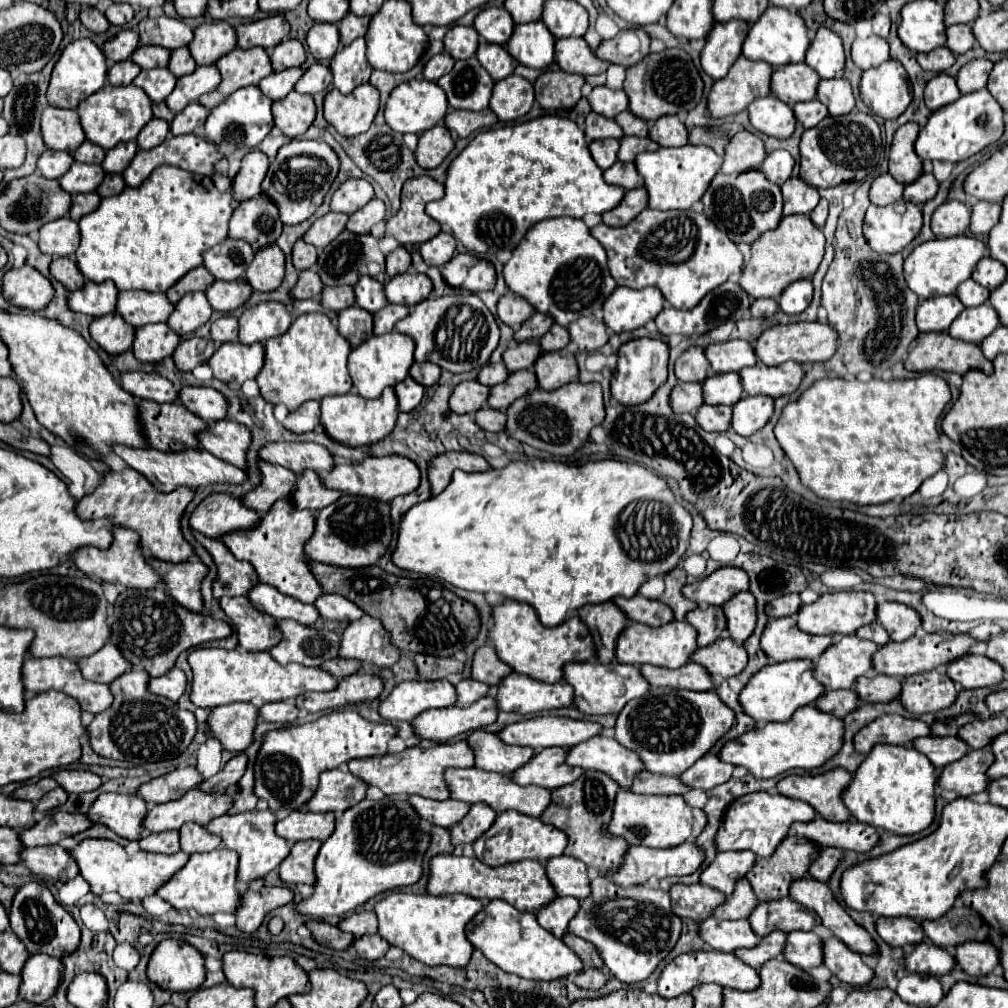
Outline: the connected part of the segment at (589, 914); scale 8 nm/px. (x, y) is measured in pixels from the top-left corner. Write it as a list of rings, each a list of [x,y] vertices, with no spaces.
[[[596,877],[590,887],[590,897],[580,901],[580,911],[570,921],[570,933],[590,941],[618,981],[626,985],[644,981],[680,937],[682,921],[672,911],[670,895],[646,885],[632,885],[630,889],[618,887],[606,877]]]

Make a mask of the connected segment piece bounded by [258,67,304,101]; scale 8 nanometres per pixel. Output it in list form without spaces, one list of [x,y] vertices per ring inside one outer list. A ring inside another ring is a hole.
[[[294,67],[294,69],[286,69],[286,71],[280,71],[280,73],[272,73],[270,77],[262,79],[260,81],[260,91],[270,97],[272,101],[278,101],[282,97],[286,97],[294,85],[298,83],[298,79],[302,77],[302,69],[300,67]]]

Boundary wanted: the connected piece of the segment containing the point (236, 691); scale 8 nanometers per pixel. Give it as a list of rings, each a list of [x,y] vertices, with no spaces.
[[[192,649],[188,655],[192,667],[192,691],[190,701],[198,707],[218,707],[236,701],[250,701],[254,705],[264,705],[270,701],[294,699],[306,691],[330,691],[338,681],[324,673],[322,669],[304,667],[298,663],[280,665],[270,657],[268,651],[244,651],[244,649]]]

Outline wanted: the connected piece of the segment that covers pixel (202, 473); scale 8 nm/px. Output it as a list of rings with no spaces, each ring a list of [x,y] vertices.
[[[112,445],[112,451],[124,459],[134,471],[142,473],[156,489],[168,493],[180,485],[196,489],[198,485],[210,485],[210,483],[242,483],[246,479],[246,473],[206,449],[182,449],[182,453],[170,453],[170,451],[160,451],[154,447],[144,447],[144,449],[134,449],[128,445]]]

